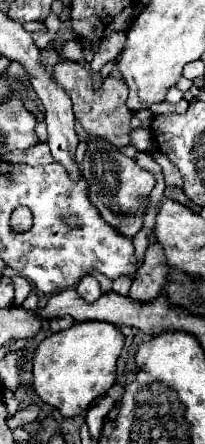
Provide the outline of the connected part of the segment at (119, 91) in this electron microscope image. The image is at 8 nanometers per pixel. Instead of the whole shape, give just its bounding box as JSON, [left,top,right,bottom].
[52,62,132,148]

